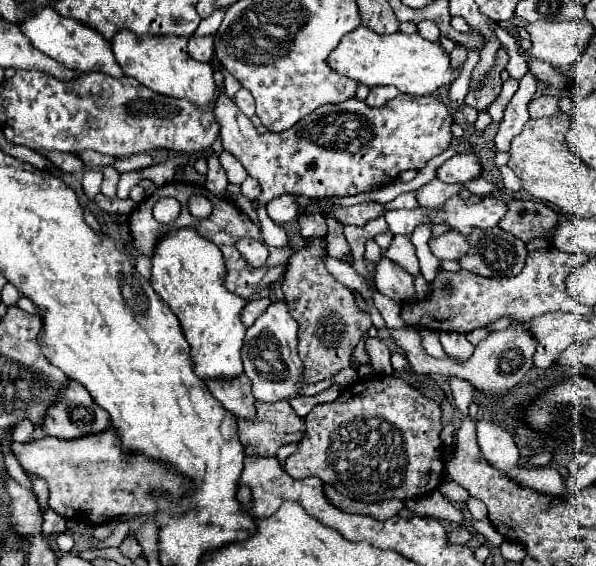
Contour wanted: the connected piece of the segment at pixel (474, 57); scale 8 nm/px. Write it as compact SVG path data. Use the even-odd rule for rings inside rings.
M478 51L470 53L468 59L466 59L466 63L462 65L462 71L460 71L458 79L450 85L450 101L452 101L452 105L454 105L456 111L460 111L462 105L464 105L464 97L466 97L468 85L470 85L470 75L472 75L478 59L480 59L480 57L478 57Z

